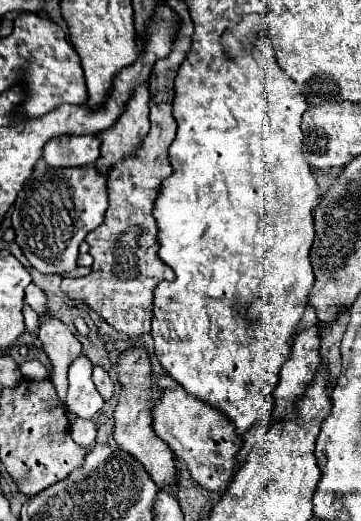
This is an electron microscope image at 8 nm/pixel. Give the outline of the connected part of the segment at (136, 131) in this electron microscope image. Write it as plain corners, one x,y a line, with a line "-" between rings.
143,83
135,87
119,119
109,129
99,133
101,157
97,159
97,167
101,171
109,171
113,163
135,153
147,131
149,131
149,83

